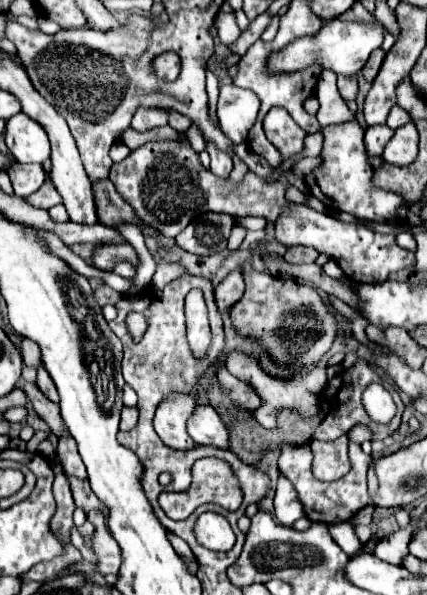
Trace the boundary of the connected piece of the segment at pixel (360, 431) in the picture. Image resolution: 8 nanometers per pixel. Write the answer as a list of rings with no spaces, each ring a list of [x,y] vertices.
[[[354,426],[354,428],[348,432],[348,440],[356,442],[356,444],[362,444],[364,440],[372,440],[372,432],[370,432],[366,426]]]

